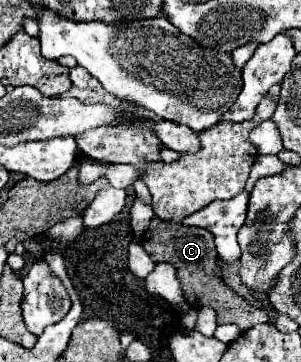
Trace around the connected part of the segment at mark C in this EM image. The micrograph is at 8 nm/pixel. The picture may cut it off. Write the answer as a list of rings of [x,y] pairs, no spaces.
[[[153,218],[149,230],[143,236],[143,248],[155,262],[167,262],[175,266],[185,302],[193,308],[203,308],[203,306],[213,308],[217,312],[217,324],[237,324],[245,332],[259,322],[271,322],[263,308],[249,306],[241,296],[237,296],[223,280],[219,280],[213,274],[219,260],[211,232],[203,228],[187,228],[183,224],[173,224],[161,218]]]

